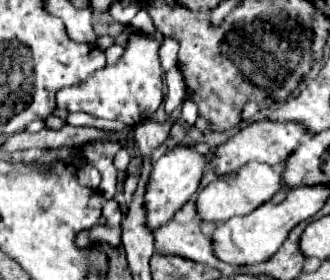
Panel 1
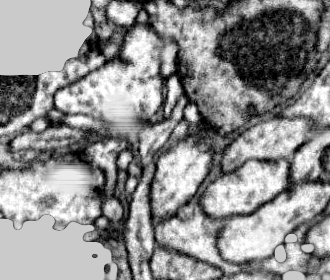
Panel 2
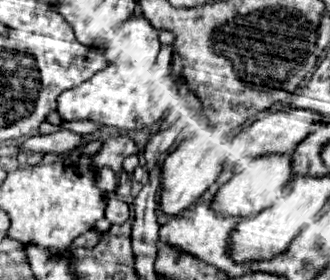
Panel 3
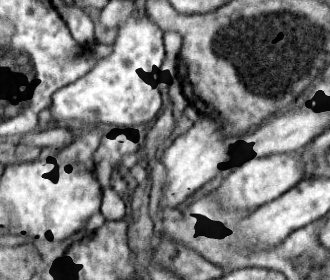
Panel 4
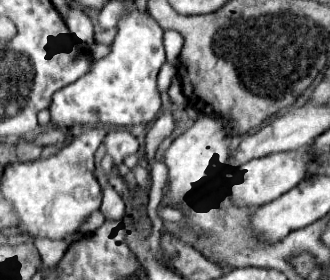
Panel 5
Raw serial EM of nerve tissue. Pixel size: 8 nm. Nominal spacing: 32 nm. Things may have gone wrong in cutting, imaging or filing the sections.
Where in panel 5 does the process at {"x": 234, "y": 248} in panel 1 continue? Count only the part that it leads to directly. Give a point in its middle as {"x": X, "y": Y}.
{"x": 317, "y": 196}

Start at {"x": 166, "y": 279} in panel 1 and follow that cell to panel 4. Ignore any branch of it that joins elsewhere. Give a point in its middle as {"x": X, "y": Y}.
{"x": 183, "y": 262}

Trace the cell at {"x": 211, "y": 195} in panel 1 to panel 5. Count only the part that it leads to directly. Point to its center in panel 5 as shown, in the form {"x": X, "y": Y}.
{"x": 265, "y": 179}

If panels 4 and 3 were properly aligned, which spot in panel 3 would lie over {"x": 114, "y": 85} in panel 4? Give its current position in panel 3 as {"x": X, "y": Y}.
{"x": 118, "y": 88}

